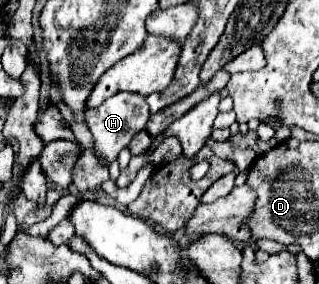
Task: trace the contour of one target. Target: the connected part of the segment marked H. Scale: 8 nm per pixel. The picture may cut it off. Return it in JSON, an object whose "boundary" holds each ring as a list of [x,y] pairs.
{"boundary":[[[120,91],[120,93],[112,95],[100,107],[88,109],[86,125],[94,135],[94,143],[96,143],[96,149],[100,151],[100,155],[112,163],[118,157],[118,153],[130,143],[134,133],[138,133],[138,129],[144,129],[148,117],[150,117],[150,111],[148,111],[148,103],[146,103],[144,95]]]}

